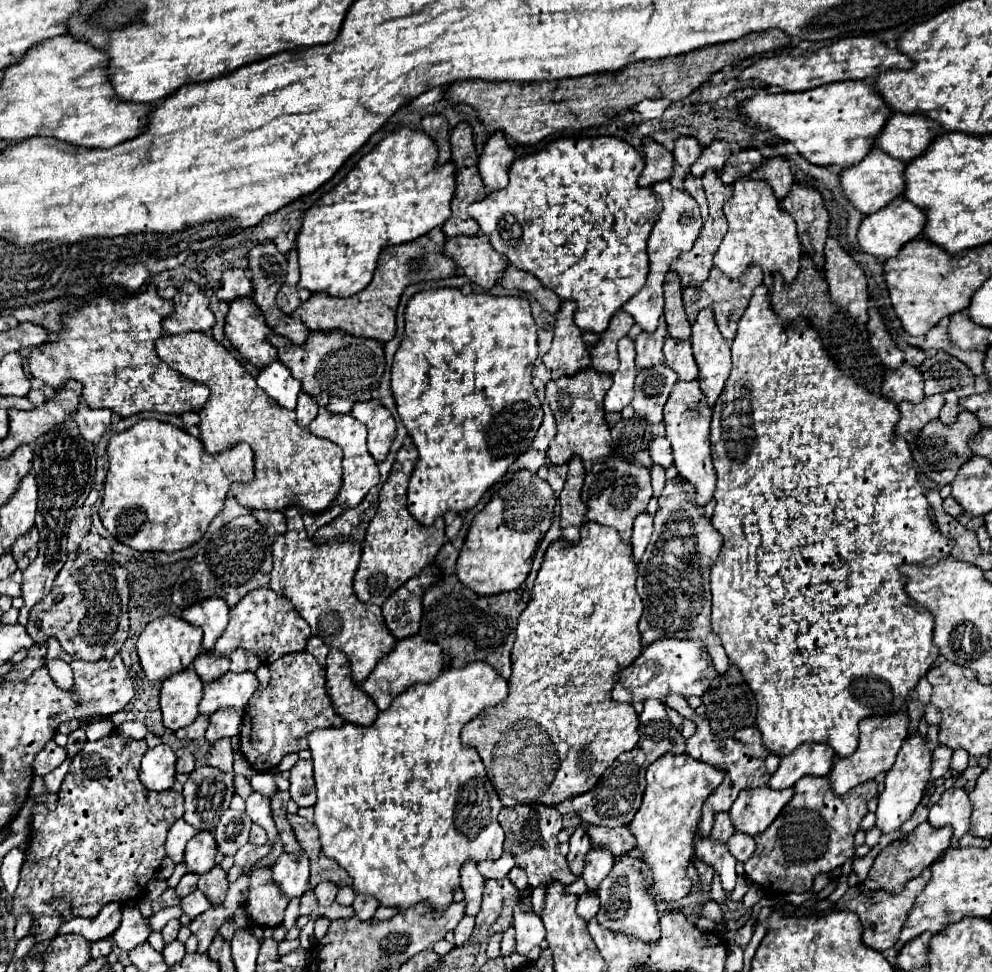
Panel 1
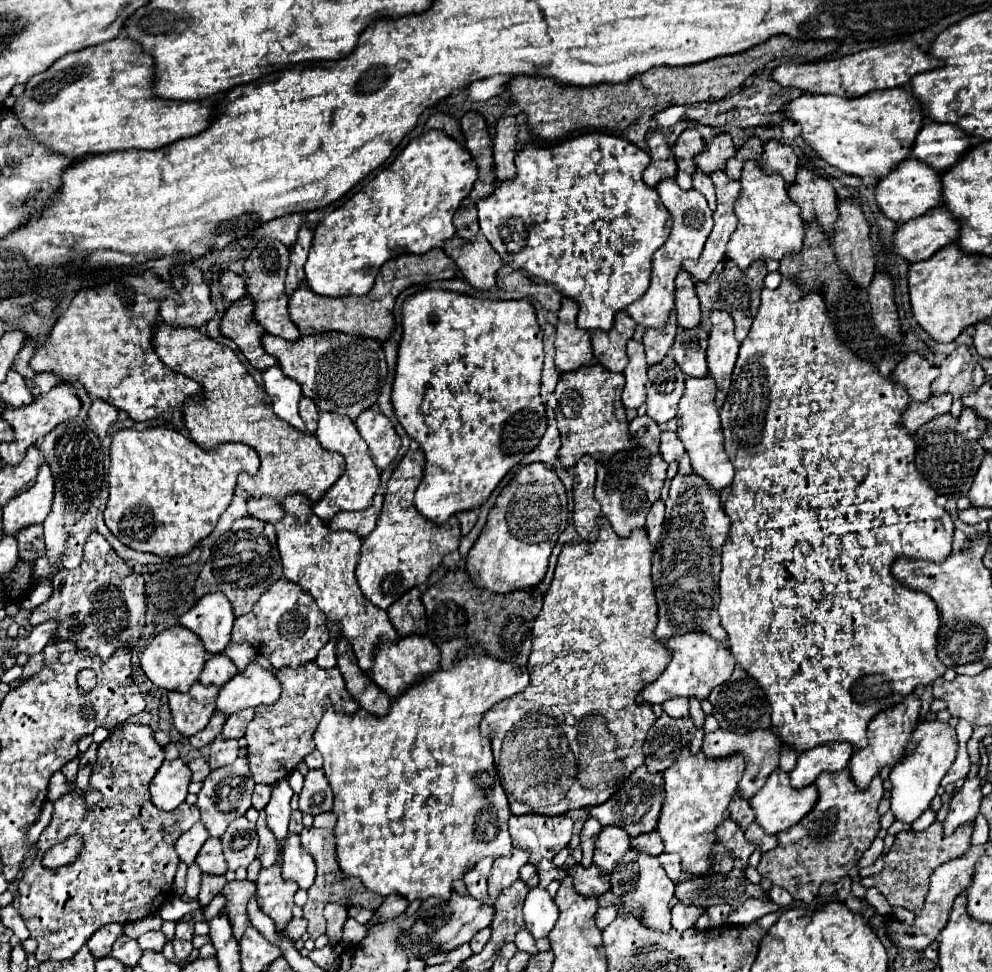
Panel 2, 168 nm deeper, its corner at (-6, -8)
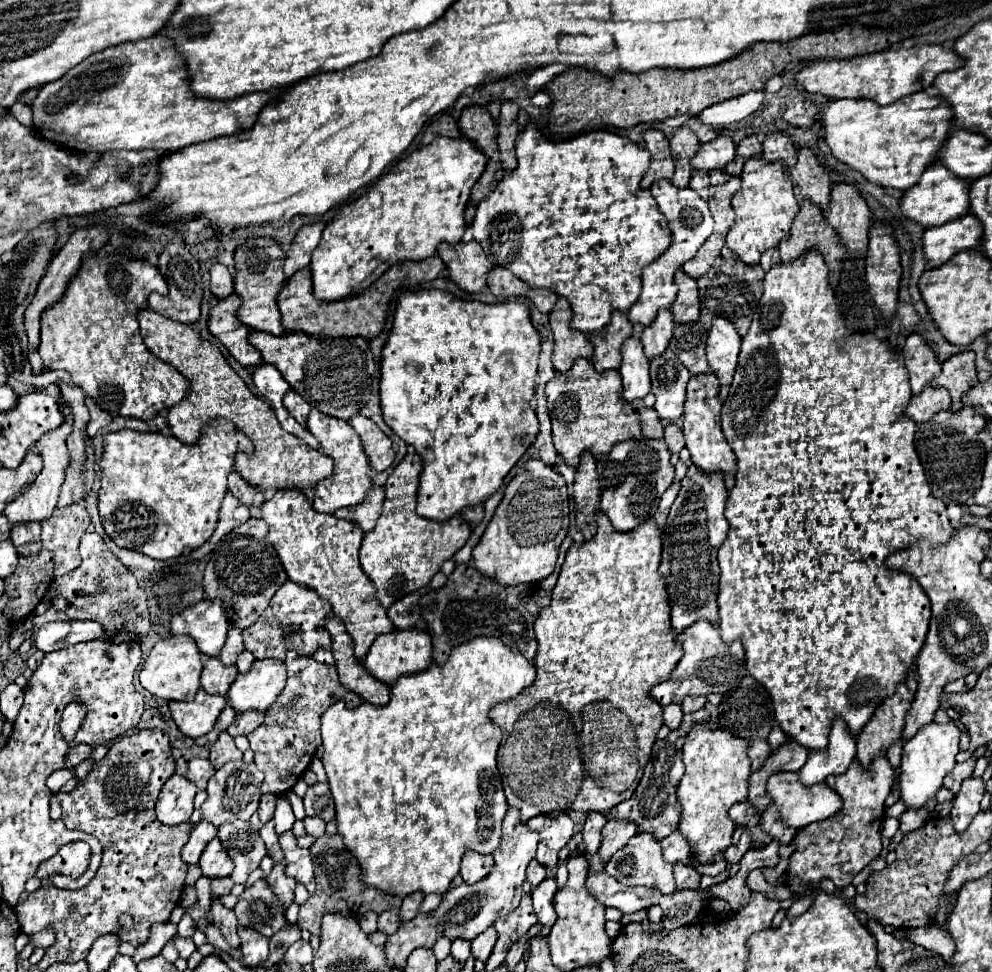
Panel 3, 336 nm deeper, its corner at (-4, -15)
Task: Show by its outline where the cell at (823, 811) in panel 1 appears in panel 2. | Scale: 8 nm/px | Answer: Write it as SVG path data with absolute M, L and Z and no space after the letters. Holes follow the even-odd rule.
M850 771L822 773L816 779L818 803L792 829L778 833L778 847L764 853L758 863L758 873L774 885L786 889L796 901L810 905L824 881L836 883L858 863L862 853L872 845L880 831L878 805L884 797L882 777L874 777L868 789L858 789Z

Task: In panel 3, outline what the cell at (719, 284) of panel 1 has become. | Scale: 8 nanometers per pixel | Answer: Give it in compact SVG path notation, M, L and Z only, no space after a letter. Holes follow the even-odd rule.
M726 246L722 248L722 256L714 260L714 266L708 270L706 276L700 276L698 282L698 292L700 292L700 306L702 312L708 318L720 316L720 318L728 318L740 336L746 336L752 316L760 304L760 296L762 296L762 278L764 278L764 270L762 266L748 266L744 264L732 250L728 250Z

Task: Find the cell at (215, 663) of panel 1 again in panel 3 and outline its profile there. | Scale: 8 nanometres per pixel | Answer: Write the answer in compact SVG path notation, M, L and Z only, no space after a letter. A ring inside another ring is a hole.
M208 658L202 670L202 688L208 694L222 694L226 696L230 684L236 680L238 670L236 666L226 666L222 664L222 660L216 658Z

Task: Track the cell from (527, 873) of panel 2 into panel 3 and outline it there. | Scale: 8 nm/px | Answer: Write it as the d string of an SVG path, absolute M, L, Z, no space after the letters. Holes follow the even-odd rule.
M532 860L526 870L526 880L532 884L532 888L536 888L544 878L546 878L546 868L540 862Z

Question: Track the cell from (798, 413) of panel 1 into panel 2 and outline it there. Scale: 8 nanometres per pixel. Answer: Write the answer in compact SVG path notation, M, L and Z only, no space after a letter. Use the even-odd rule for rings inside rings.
M782 279L782 283L780 283L780 287L778 287L778 289L768 289L768 287L764 287L764 289L762 289L762 305L760 305L760 311L758 311L758 315L756 315L756 317L754 317L754 323L752 323L752 329L750 329L750 333L748 333L748 335L746 335L746 339L744 339L744 341L742 341L742 345L740 345L740 353L738 353L738 361L736 361L736 367L734 367L734 373L732 373L732 385L730 385L730 393L728 393L728 397L726 397L726 401L724 401L724 405L722 405L722 409L720 409L720 419L722 419L722 427L724 427L724 439L726 439L726 453L728 453L728 457L730 457L730 461L732 461L732 465L734 465L734 469L736 469L736 475L734 475L734 481L732 481L732 491L730 491L730 495L728 495L728 499L726 499L726 503L724 503L724 511L726 511L726 515L728 515L728 517L730 517L730 521L732 521L732 529L730 529L730 533L728 533L728 539L726 539L726 547L722 547L722 573L720 573L720 607L718 607L718 613L720 613L720 619L722 619L722 627L724 627L724 631L726 631L726 633L728 633L728 641L730 641L730 651L732 651L732 655L734 655L734 657L736 657L736 661L738 661L738 665L740 665L740 667L742 667L742 669L744 669L744 671L746 671L746 673L748 673L748 675L752 675L752 677L754 677L754 679L756 679L756 681L758 681L758 683L760 683L760 687L762 687L762 689L764 689L764 691L766 691L766 695L768 695L768 701L770 701L770 705L772 705L772 727L774 727L774 729L776 729L776 731L778 731L778 735L780 735L780 739L782 739L782 743L786 743L786 745L790 745L790 747L794 747L794 749L796 749L796 751L808 751L808 749L814 749L814 747L818 747L818 745L826 745L826 743L834 743L834 741L848 741L848 743L852 743L852 745L854 745L854 749L862 749L862 747L866 747L866 745L868 745L868 737L866 737L866 727L868 727L868 721L870 721L870 719L872 719L872 717L874 717L874 715L876 715L876 713L880 713L880 711L884 711L884 709L888 709L888 707L892 707L892 705L896 705L896 703L900 703L900 701L902 701L902 697L906 697L906 695L910 695L910 693L912 693L912 691L914 691L914 689L916 689L916 687L918 687L918 685L924 685L924 683L932 683L932 681L934 681L934 679L938 679L938 677L942 677L942 675L944 675L944 671L946 671L946 665L942 665L942 661L938 661L938 657L936 657L936 633L938 633L938 627L940 627L940 613L938 613L938 609L936 609L936 605L934 605L934 601L932 601L932 599L930 599L930 595L926 595L926 593L922 593L922 591L914 591L914 589L908 589L908 587L904 587L904 585L900 585L900 583L898 583L898 581L896 581L896 579L894 579L894 575L892 575L892 571L890 571L890 565L892 565L892 563L894 563L894 559L896 559L896 557L926 557L926 559L928 559L928 561L942 561L942 559L946 559L946 557L948 557L948 555L950 555L950 551L952 551L952 533L954 533L954 525L952 525L952 519L950 519L950 515L948 515L948 511L946 511L946 509L942 509L942 507L938 507L938 505L936 505L936 497L938 497L938 495L936 495L936 491L934 491L934 489L930 489L930 485L926 485L926 479L924 479L924 477L922 477L922 475L920 475L920 473L918 473L918 469L916 469L916 465L914 465L914 459L916 459L916 445L914 445L914 439L912 439L912 435L910 435L910 433L906 433L906 429L902 429L902 413L904 413L904 411L906 411L906 407L908 407L908 403L910 403L910 395L908 395L908 393L906 393L906 389L902 389L902 385L898 385L898 383L896 383L896 381L892 381L892 379L890 379L890 377L882 377L882 375L880 375L880 371L878 371L878 367L876 367L876 365L872 365L872 363L868 363L868 361L864 361L864 359L860 359L860 357L858 357L858 355L856 355L856 353L854 353L854 351L852 351L852 349L848 349L848 347L846 347L846 345L844 345L844 343L842 343L842 341L840 341L840 339L838 339L838 335L836 335L836 329L834 329L834 325L832 325L832 321L830 321L830 317L828 317L828 309L826 309L826 303L824 303L824 297L822 297L822 295L820 295L820 293L818 293L818 291L802 291L802 289L800 289L800 283L798 283L798 279Z

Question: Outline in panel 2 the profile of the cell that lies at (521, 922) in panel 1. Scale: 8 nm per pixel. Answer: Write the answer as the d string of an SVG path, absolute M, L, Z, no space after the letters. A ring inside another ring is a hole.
M534 887L526 895L524 903L524 921L526 929L532 931L534 939L546 937L558 919L558 907L550 893L542 887Z

